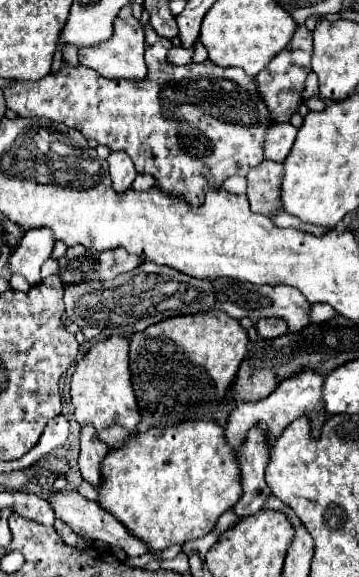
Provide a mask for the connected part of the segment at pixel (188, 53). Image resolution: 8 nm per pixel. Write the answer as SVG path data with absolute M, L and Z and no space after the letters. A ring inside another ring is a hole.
M173 46L167 52L167 62L169 64L189 64L193 58L193 50L183 50L181 46Z

